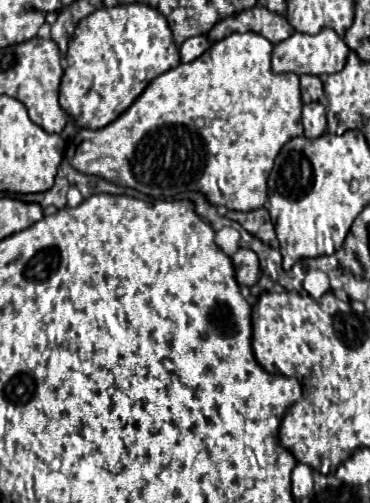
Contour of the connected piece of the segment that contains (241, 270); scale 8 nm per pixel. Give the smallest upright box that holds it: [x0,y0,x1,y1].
[232,249,260,287]

